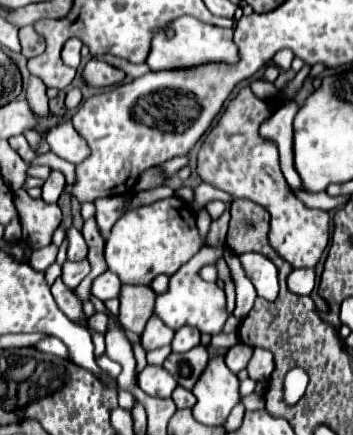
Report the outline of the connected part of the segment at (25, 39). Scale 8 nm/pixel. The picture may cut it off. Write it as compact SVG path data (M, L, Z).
M27 25L27 27L21 27L19 29L19 43L21 43L21 53L31 59L35 55L41 55L45 51L45 43L43 43L43 37L37 35L37 31Z

